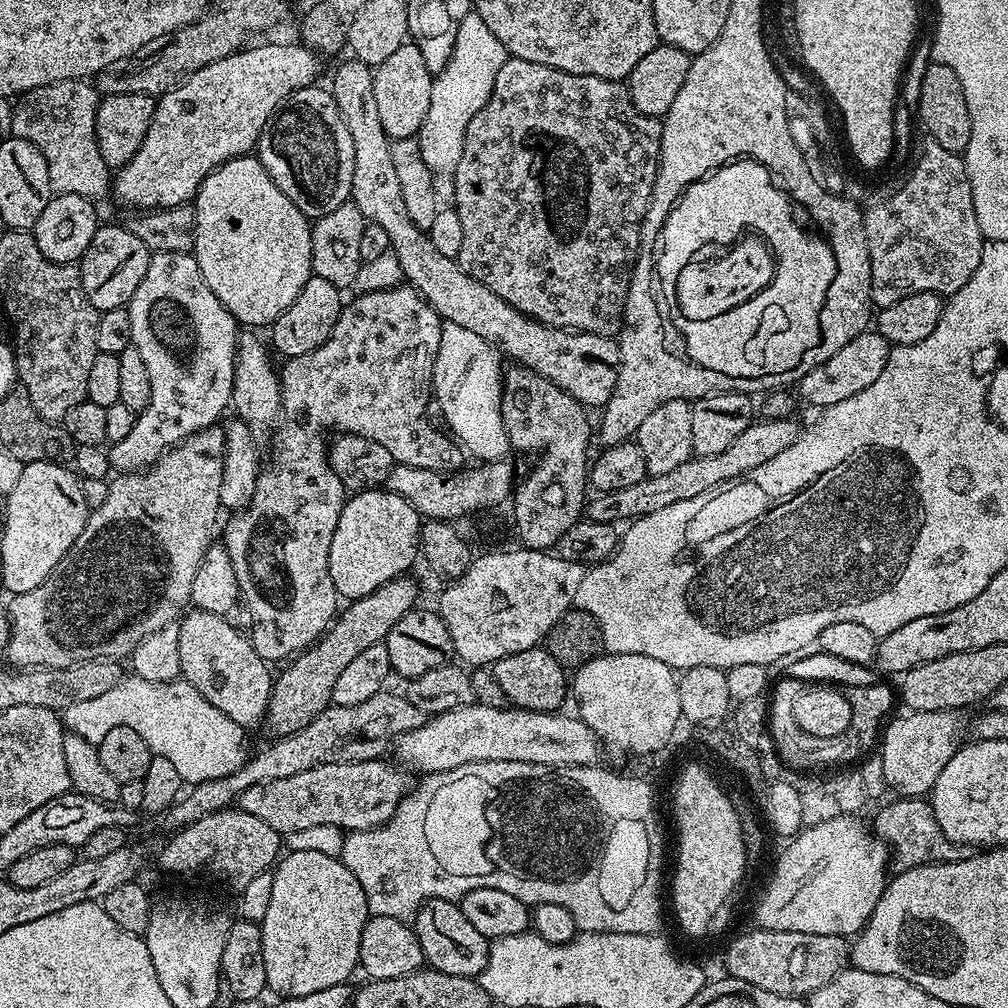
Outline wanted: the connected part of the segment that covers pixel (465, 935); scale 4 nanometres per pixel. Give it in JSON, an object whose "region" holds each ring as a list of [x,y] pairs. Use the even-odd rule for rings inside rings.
{"region":[[[427,900],[414,917],[414,931],[422,946],[422,954],[429,969],[442,974],[479,977],[488,961],[489,941],[462,914],[455,900]]]}

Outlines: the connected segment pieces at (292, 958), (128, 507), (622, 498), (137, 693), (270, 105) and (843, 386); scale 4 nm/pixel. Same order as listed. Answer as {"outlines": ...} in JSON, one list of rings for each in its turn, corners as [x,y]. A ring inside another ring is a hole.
{"outlines":[[[[302,850],[288,852],[275,865],[272,881],[274,890],[270,894],[270,907],[266,909],[266,918],[260,924],[262,958],[266,962],[268,988],[276,991],[277,997],[287,998],[315,994],[318,990],[326,990],[326,986],[345,983],[349,979],[347,976],[352,971],[357,971],[362,930],[370,915],[366,894],[362,894],[358,878],[350,874],[343,859],[318,854],[314,850]]],[[[220,426],[203,428],[193,436],[188,436],[180,444],[169,448],[163,456],[153,460],[146,469],[130,473],[121,473],[111,479],[106,494],[106,502],[102,506],[91,509],[88,521],[78,534],[78,538],[66,550],[66,554],[54,566],[51,574],[44,580],[44,584],[35,586],[34,590],[13,595],[8,601],[6,615],[8,618],[8,651],[7,663],[16,670],[31,670],[33,668],[69,668],[81,664],[83,660],[98,660],[101,658],[131,657],[134,646],[146,638],[146,634],[160,632],[173,622],[181,619],[182,613],[189,607],[194,586],[194,574],[198,574],[198,566],[206,554],[209,544],[213,543],[212,531],[216,528],[216,515],[222,512],[219,500],[219,490],[222,487],[222,466],[224,465],[224,429]]],[[[796,418],[757,419],[749,424],[746,430],[742,430],[742,434],[738,434],[734,438],[734,442],[730,442],[730,446],[726,446],[726,450],[722,450],[718,454],[709,456],[694,454],[686,462],[682,462],[682,466],[678,466],[666,474],[647,475],[642,482],[637,482],[634,486],[593,495],[593,500],[592,497],[590,500],[590,518],[594,522],[610,525],[615,525],[616,520],[631,522],[640,516],[654,514],[654,510],[674,506],[674,502],[686,502],[686,498],[709,495],[721,486],[727,486],[732,481],[747,476],[762,462],[768,462],[770,458],[774,458],[774,454],[782,454],[782,450],[786,450],[786,446],[790,446],[790,442],[794,442],[800,437],[801,431],[802,424],[799,424]]],[[[135,674],[121,678],[95,698],[70,704],[62,712],[64,726],[75,735],[99,745],[117,726],[129,726],[142,736],[153,756],[164,756],[178,770],[185,785],[201,784],[234,774],[249,759],[244,749],[245,729],[234,718],[226,718],[218,706],[210,706],[187,680],[177,678],[169,684],[150,682]]],[[[295,43],[296,44],[260,44],[257,48],[245,46],[241,48],[239,52],[230,54],[226,58],[218,58],[218,62],[210,62],[210,66],[202,66],[202,70],[198,70],[193,76],[186,78],[186,82],[182,82],[177,88],[165,94],[165,96],[159,97],[156,101],[154,118],[150,122],[150,130],[146,130],[146,138],[142,142],[142,146],[138,148],[138,154],[134,154],[134,158],[130,158],[130,162],[126,162],[122,167],[115,169],[114,175],[111,177],[111,199],[116,199],[124,208],[136,208],[132,210],[155,210],[158,208],[169,208],[170,206],[186,204],[195,197],[196,192],[202,186],[202,182],[213,170],[222,167],[228,160],[249,155],[249,153],[259,145],[260,135],[266,126],[266,122],[275,114],[276,109],[284,103],[284,100],[298,90],[313,87],[313,85],[319,81],[316,79],[320,76],[321,57],[313,52],[311,48],[305,48],[303,43]]],[[[865,330],[858,333],[850,338],[850,342],[846,342],[846,346],[842,346],[842,350],[830,354],[830,358],[814,366],[814,370],[807,372],[798,381],[801,398],[806,403],[813,404],[816,410],[823,410],[858,394],[858,390],[866,390],[866,386],[870,386],[870,382],[874,382],[878,379],[878,374],[882,374],[889,347],[888,340],[878,331]]]]}

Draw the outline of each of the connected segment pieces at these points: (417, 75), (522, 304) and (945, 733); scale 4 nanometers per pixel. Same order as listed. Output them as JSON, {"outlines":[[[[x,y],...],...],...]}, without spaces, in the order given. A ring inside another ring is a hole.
{"outlines":[[[[406,42],[386,58],[386,62],[375,65],[372,81],[374,82],[374,103],[378,105],[378,119],[382,122],[382,130],[386,130],[389,141],[411,140],[417,135],[426,118],[426,110],[430,110],[430,90],[434,74],[426,70],[426,62],[422,62],[422,50],[411,42]]],[[[517,56],[509,58],[494,78],[492,97],[470,118],[470,126],[464,131],[462,158],[454,170],[456,176],[456,201],[454,207],[462,218],[462,250],[455,259],[467,276],[490,286],[498,298],[510,302],[524,316],[539,320],[541,324],[567,326],[578,332],[593,332],[599,336],[615,337],[622,327],[624,300],[628,296],[628,280],[632,277],[632,265],[640,247],[640,222],[648,206],[652,182],[656,179],[656,165],[660,162],[660,125],[654,116],[642,114],[628,97],[623,83],[570,74],[542,66],[538,62],[526,62]]],[[[913,712],[889,719],[882,728],[880,772],[900,798],[924,798],[938,782],[938,774],[946,770],[946,762],[961,747],[960,724],[952,712]]]]}

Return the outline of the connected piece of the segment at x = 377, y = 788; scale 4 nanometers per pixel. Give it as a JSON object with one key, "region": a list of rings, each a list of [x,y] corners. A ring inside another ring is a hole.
{"region":[[[381,758],[314,766],[314,770],[302,770],[302,774],[290,778],[255,784],[240,796],[238,807],[246,814],[254,814],[254,818],[262,818],[262,822],[274,826],[281,834],[310,830],[310,826],[330,826],[348,832],[379,828],[391,818],[410,791],[409,773],[386,761]]]}

